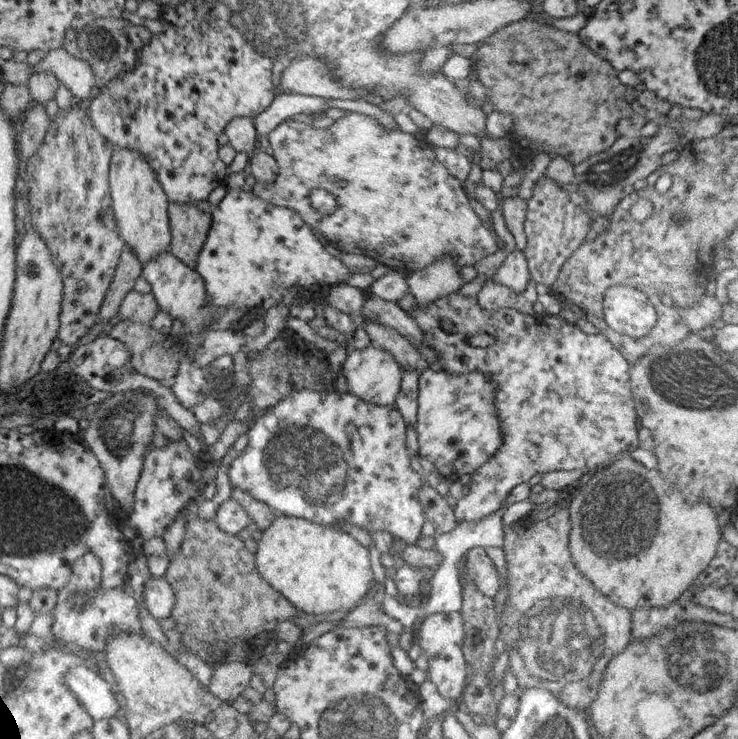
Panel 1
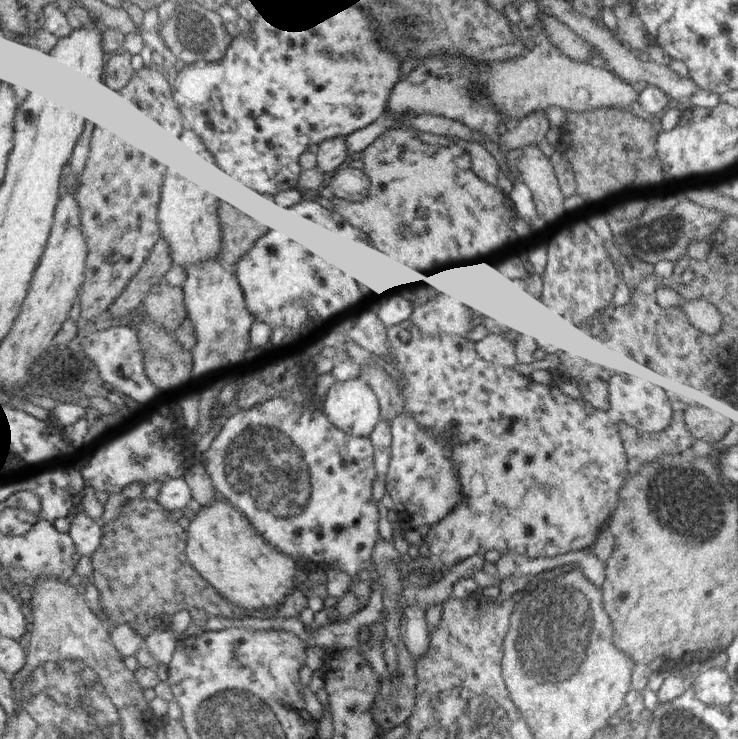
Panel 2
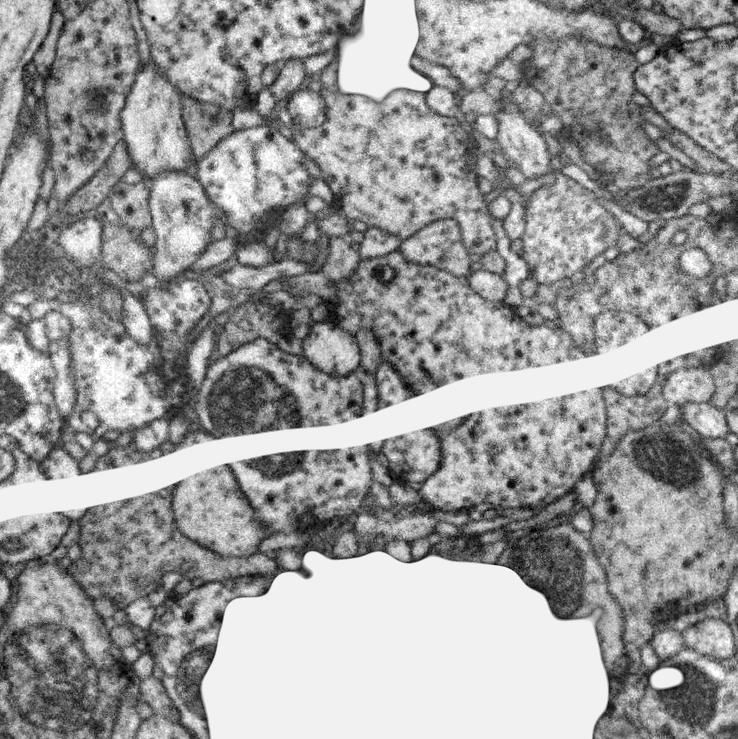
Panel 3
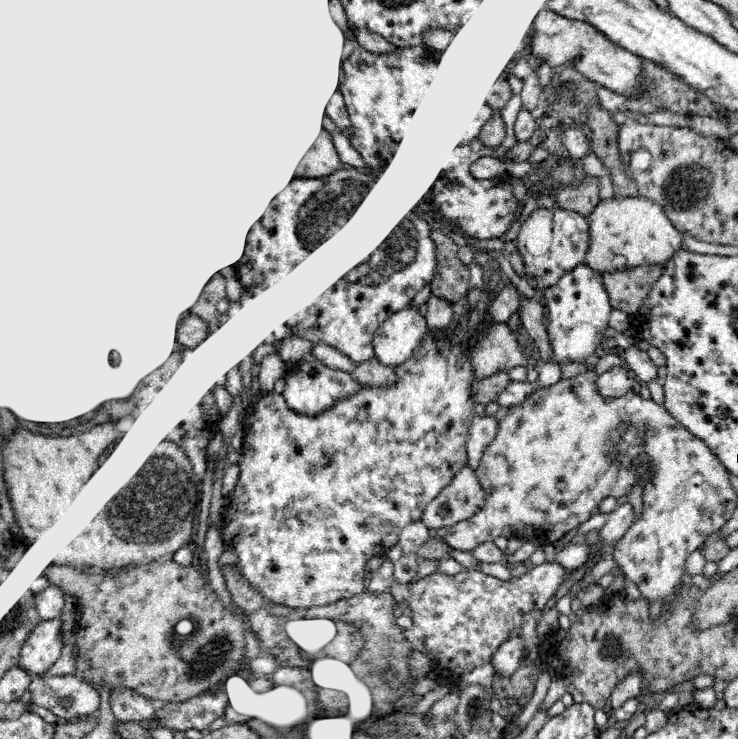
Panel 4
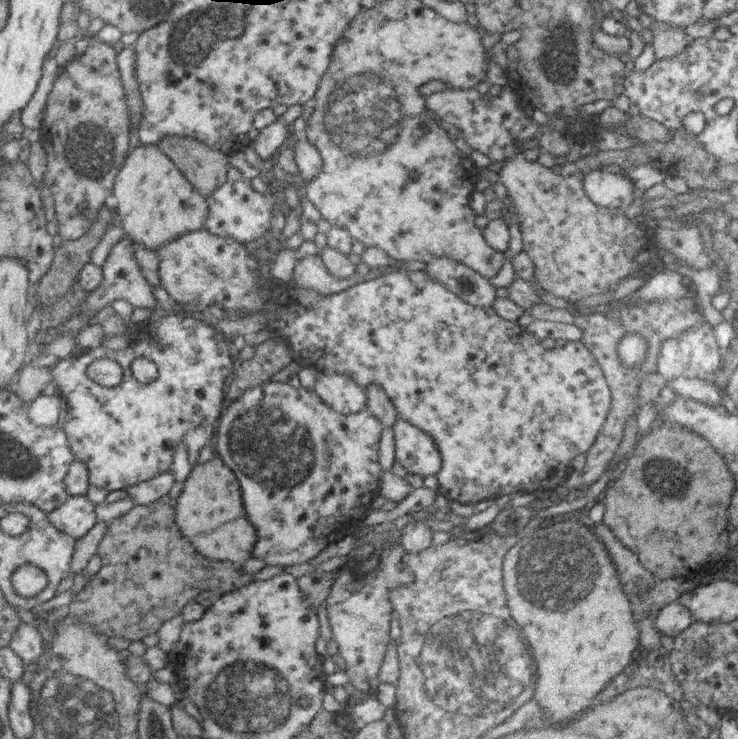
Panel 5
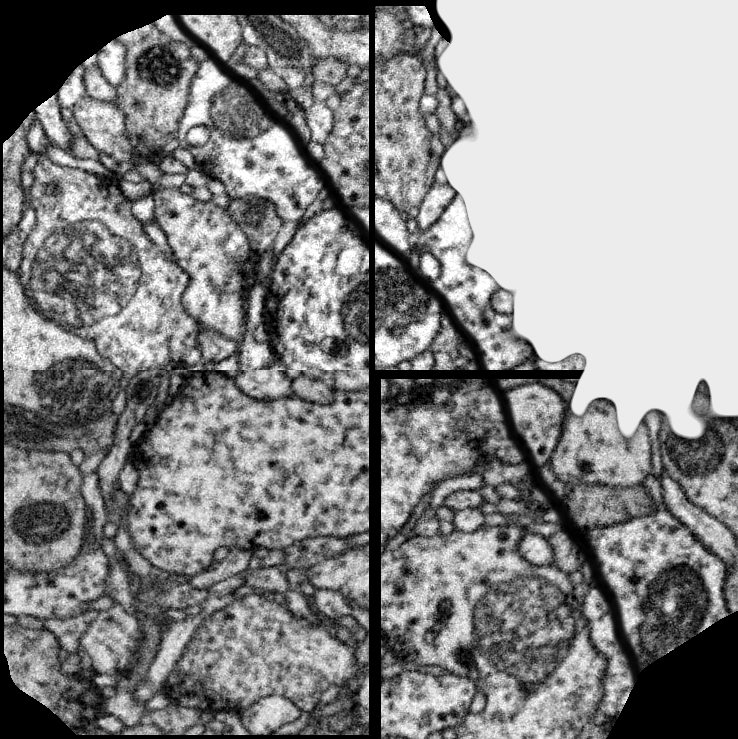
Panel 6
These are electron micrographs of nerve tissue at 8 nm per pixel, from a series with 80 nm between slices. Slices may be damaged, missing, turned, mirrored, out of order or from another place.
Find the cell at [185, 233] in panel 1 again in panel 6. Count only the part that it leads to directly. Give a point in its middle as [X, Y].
[592, 506]

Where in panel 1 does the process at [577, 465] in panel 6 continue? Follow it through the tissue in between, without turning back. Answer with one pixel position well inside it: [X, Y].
[141, 206]

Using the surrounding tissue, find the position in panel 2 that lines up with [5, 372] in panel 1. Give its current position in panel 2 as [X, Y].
[15, 335]

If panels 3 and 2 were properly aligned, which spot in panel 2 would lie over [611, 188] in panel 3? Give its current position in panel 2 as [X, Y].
[619, 221]

